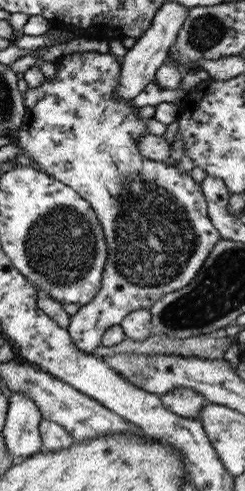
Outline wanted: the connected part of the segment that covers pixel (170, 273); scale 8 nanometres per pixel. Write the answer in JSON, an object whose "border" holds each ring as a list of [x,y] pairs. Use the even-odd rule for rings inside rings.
{"border":[[[95,51],[75,52],[56,58],[55,66],[56,72],[54,72],[54,78],[52,78],[52,80],[46,80],[46,78],[44,78],[39,87],[27,88],[24,93],[23,105],[25,113],[24,120],[17,132],[17,144],[18,147],[20,147],[20,153],[25,154],[33,160],[31,165],[34,168],[42,168],[41,172],[50,175],[50,177],[57,181],[63,182],[66,186],[72,187],[72,189],[76,191],[76,194],[80,195],[80,198],[90,203],[101,225],[107,247],[107,257],[101,277],[100,289],[92,299],[84,303],[74,315],[70,315],[70,323],[68,323],[68,328],[66,328],[68,336],[72,338],[71,344],[80,353],[95,355],[95,353],[98,352],[98,348],[100,348],[101,335],[106,328],[112,325],[119,325],[122,318],[124,318],[128,312],[142,309],[148,310],[148,307],[150,307],[156,299],[164,296],[164,294],[187,286],[192,281],[192,278],[196,277],[200,267],[204,264],[205,258],[208,257],[210,250],[216,245],[216,242],[218,242],[219,233],[210,223],[208,215],[206,215],[206,198],[204,198],[204,194],[202,194],[201,184],[192,180],[189,174],[182,174],[180,168],[177,166],[170,166],[163,162],[160,163],[154,162],[154,160],[148,160],[148,158],[144,158],[144,156],[138,152],[138,137],[148,134],[145,128],[145,122],[150,118],[140,119],[137,116],[139,108],[132,107],[130,102],[124,102],[124,100],[114,100],[112,91],[114,91],[114,87],[116,87],[116,77],[118,77],[118,71],[120,71],[120,59],[109,52],[103,54]]]}

